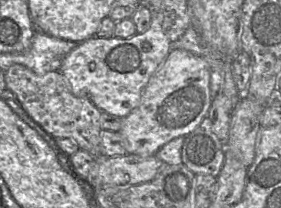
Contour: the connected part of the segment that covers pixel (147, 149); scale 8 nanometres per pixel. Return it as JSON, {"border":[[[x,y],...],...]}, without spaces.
{"border":[[[172,48],[150,79],[139,106],[122,118],[119,133],[127,154],[153,156],[172,139],[195,130],[209,112],[210,73],[207,57]]]}

